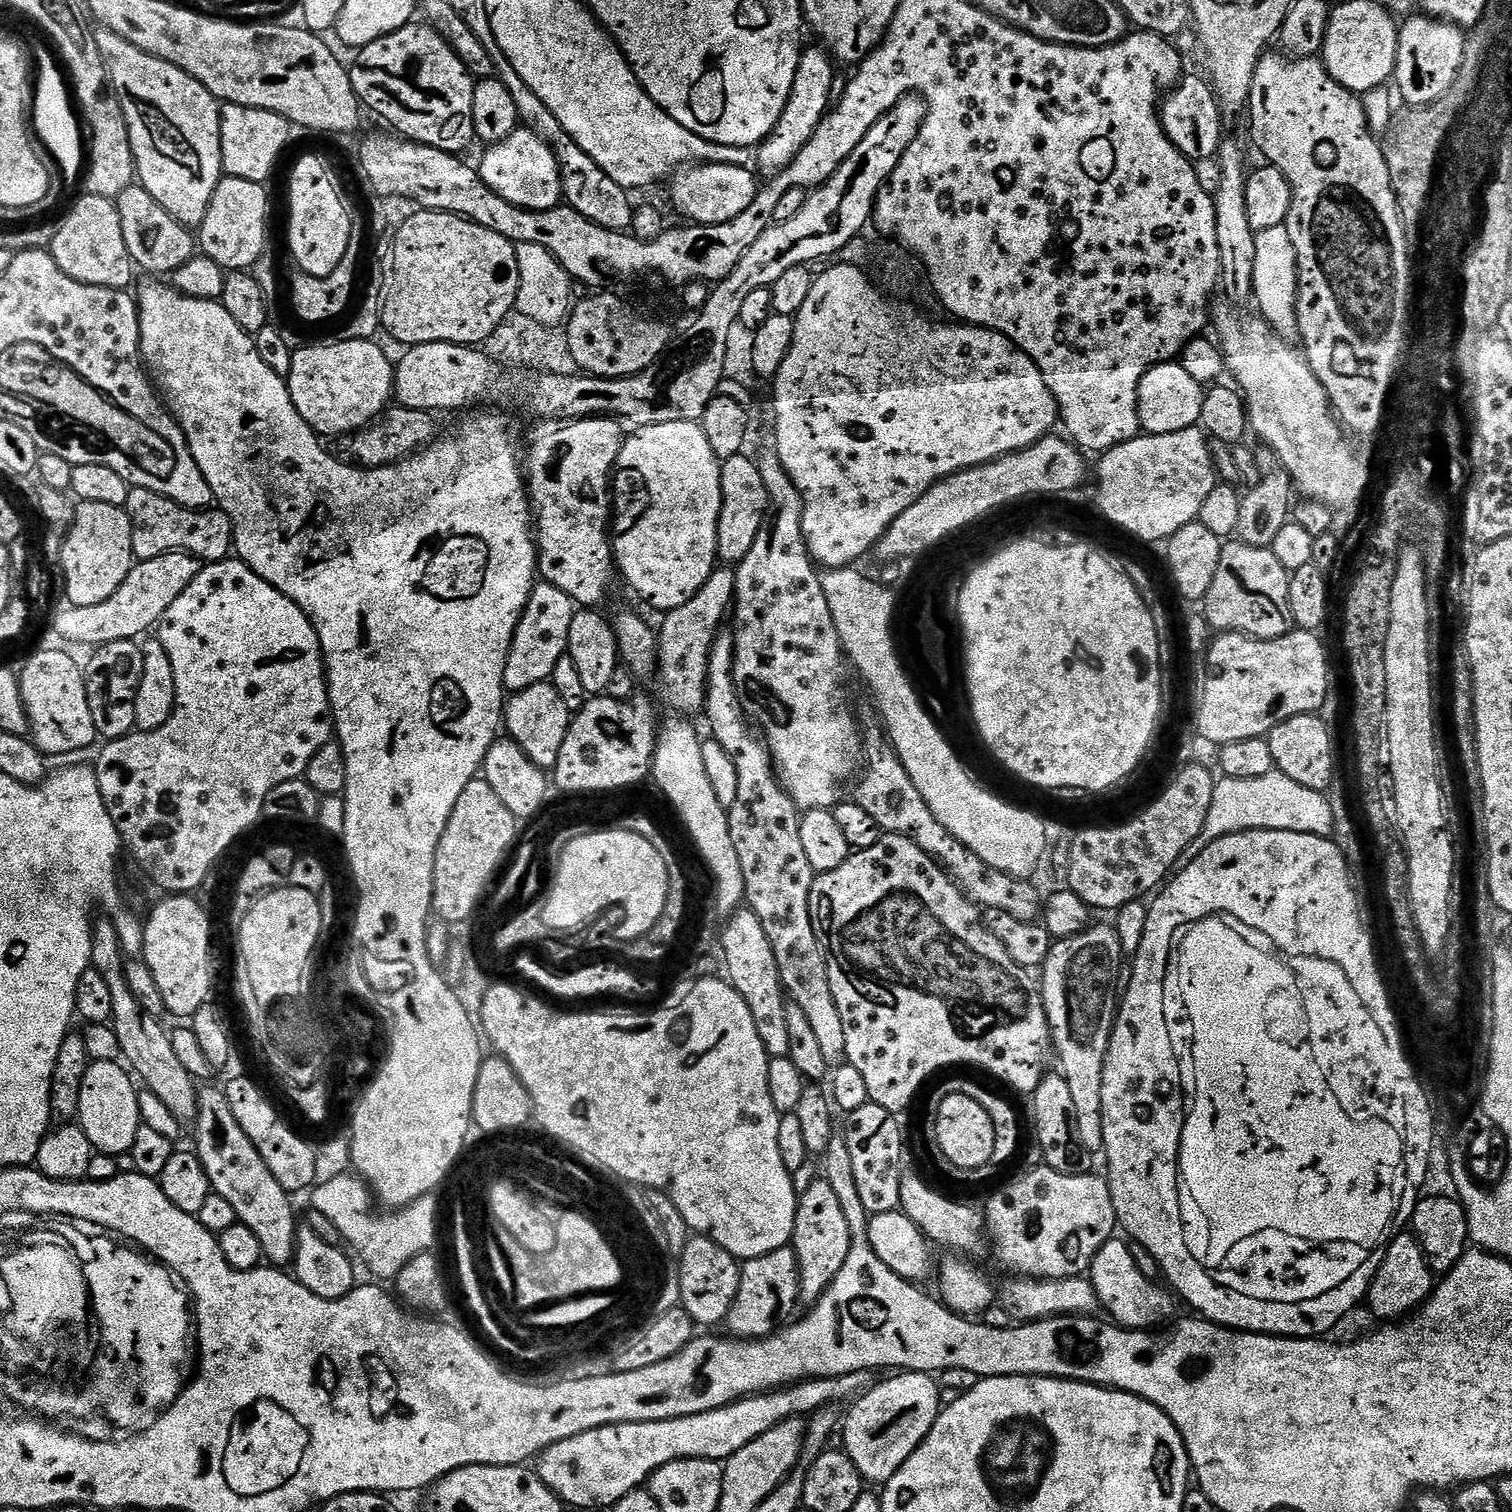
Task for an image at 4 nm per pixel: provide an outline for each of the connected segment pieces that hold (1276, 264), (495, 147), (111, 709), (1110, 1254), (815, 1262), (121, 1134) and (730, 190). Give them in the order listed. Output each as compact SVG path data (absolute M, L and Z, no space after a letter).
M1281 226L1262 230L1256 234L1256 253L1254 254L1254 304L1260 307L1259 313L1276 333L1285 338L1297 335L1296 292L1300 288L1298 266L1294 254L1294 242L1290 242L1287 227Z
M521 126L510 134L510 138L502 138L502 142L485 147L483 151L478 171L498 198L506 198L506 202L514 206L532 210L550 210L561 203L564 191L558 158L538 133Z
M136 640L110 642L95 649L83 665L86 682L86 702L90 702L90 715L94 718L97 737L105 741L120 740L135 729L134 698L142 683L144 649Z
M1114 1236L1103 1244L1102 1250L1095 1255L1088 1271L1088 1278L1095 1288L1101 1307L1119 1327L1129 1331L1150 1330L1157 1327L1170 1315L1175 1299L1148 1276L1138 1270L1134 1262L1131 1245L1121 1237Z
M823 1178L816 1179L806 1194L798 1197L794 1230L790 1241L796 1250L800 1267L800 1300L811 1306L820 1299L825 1290L832 1285L846 1254L850 1254L850 1226L846 1214L842 1214L842 1205L838 1194L834 1194L830 1182Z
M96 1059L89 1063L86 1078L82 1078L78 1123L97 1153L116 1157L132 1151L134 1134L138 1134L141 1123L136 1097L138 1088L134 1080L132 1085L131 1079L133 1077L123 1063Z
M693 164L684 166L671 177L672 204L689 216L689 221L698 224L721 224L738 218L758 191L757 177L748 173L747 167L739 164Z

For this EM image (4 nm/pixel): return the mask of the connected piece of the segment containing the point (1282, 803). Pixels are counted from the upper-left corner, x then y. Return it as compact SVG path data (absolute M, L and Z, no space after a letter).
M1279 770L1262 778L1249 780L1216 780L1214 798L1210 802L1210 814L1206 814L1206 826L1202 834L1186 846L1180 856L1180 864L1191 864L1208 844L1218 838L1235 832L1301 832L1310 836L1333 835L1332 806L1329 797L1322 792L1314 792L1286 777Z

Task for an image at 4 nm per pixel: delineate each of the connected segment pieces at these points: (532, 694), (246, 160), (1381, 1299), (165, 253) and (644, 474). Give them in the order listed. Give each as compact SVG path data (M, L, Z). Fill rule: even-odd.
M550 682L535 684L524 692L509 695L502 717L503 727L508 728L507 735L539 768L555 769L558 754L562 754L562 742L566 742L566 734L570 723L570 714L562 702L558 690Z
M224 104L220 109L220 149L224 172L255 184L268 182L288 144L288 131L288 121L278 114L261 108Z
M1408 1230L1398 1232L1389 1239L1383 1249L1384 1261L1368 1286L1366 1305L1368 1304L1369 1310L1380 1319L1380 1322L1396 1322L1415 1313L1432 1295L1434 1287L1432 1267L1426 1262L1422 1246L1416 1241L1415 1235Z
M133 182L122 194L115 197L115 206L121 218L122 235L126 242L128 257L137 269L145 268L148 272L164 272L171 274L182 266L197 251L198 244L193 233L178 222L138 182Z
M658 420L655 424L645 424L635 429L637 432L627 437L616 459L614 475L610 481L610 495L614 501L614 531L612 537L612 555L619 575L652 608L661 608L661 613L672 612L678 606L690 602L698 590L702 590L710 574L718 567L718 522L722 514L722 482L720 481L721 461L716 459L714 450L710 450L710 438L706 438L703 423L694 420Z

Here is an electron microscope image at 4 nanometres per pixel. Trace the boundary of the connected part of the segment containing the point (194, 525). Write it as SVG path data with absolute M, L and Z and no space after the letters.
M128 489L126 511L132 523L132 554L137 561L167 552L189 552L202 562L229 559L234 548L234 525L219 507L187 508L154 490Z

